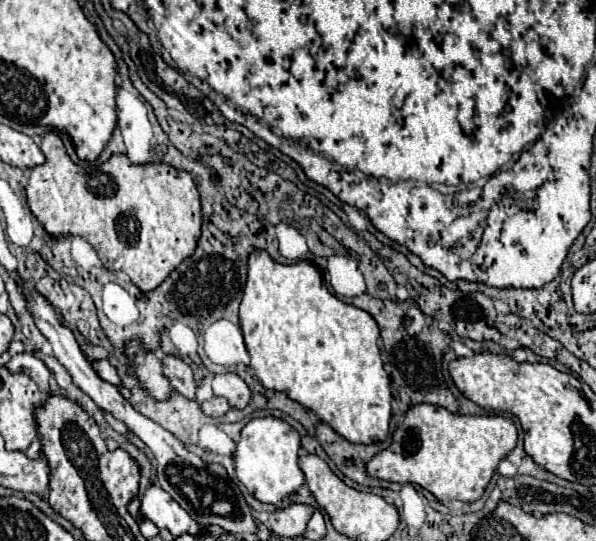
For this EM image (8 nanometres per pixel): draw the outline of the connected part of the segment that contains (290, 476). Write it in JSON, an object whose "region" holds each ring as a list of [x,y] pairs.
{"region":[[[252,419],[244,427],[242,439],[238,441],[238,449],[234,453],[236,477],[258,501],[280,505],[288,495],[304,485],[304,473],[298,467],[298,457],[294,457],[296,451],[300,451],[300,435],[296,435],[284,419]]]}

